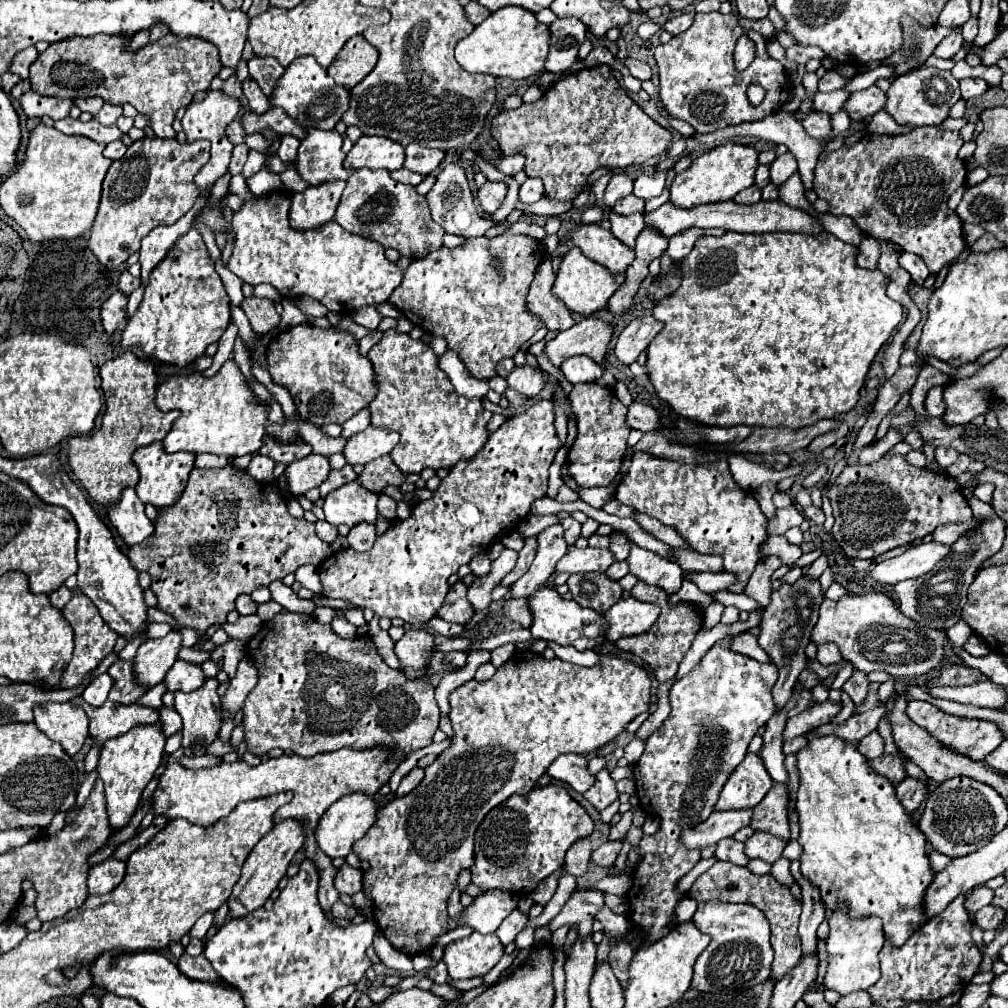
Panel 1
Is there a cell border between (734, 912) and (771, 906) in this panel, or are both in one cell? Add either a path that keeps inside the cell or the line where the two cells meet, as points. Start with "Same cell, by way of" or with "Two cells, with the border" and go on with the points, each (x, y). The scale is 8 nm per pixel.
Two cells, with the border (698, 902), (724, 901), (748, 903), (755, 905), (755, 907), (763, 911), (771, 926), (770, 942), (775, 950), (771, 979)

